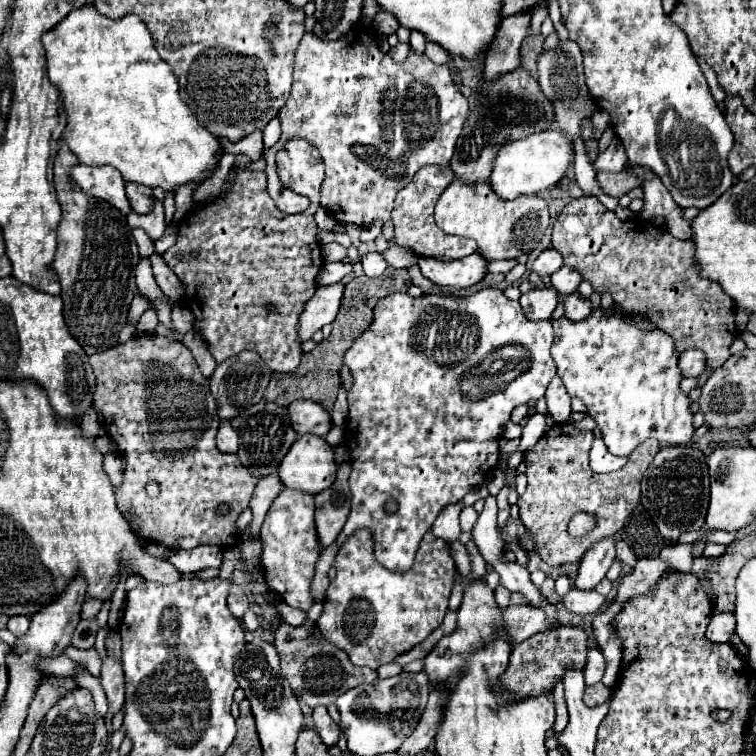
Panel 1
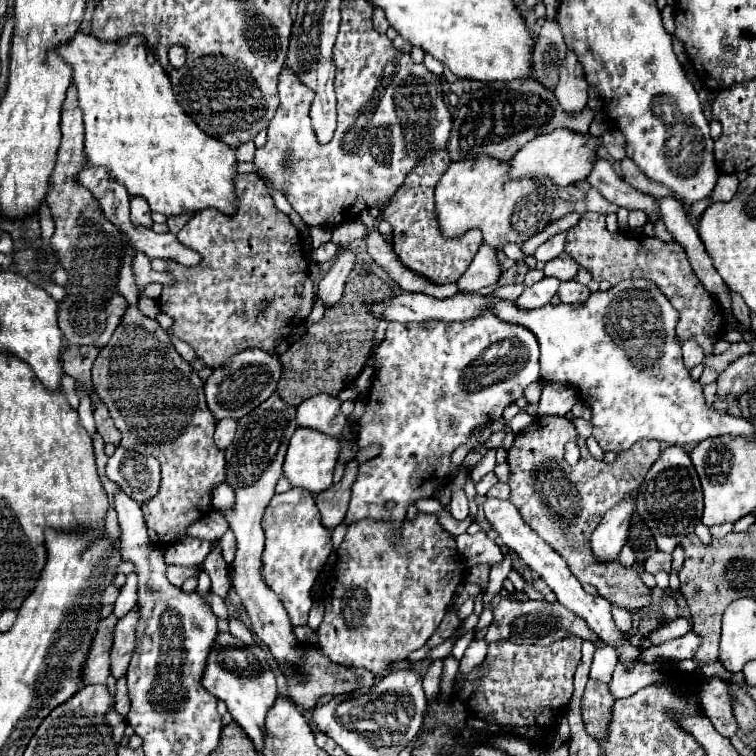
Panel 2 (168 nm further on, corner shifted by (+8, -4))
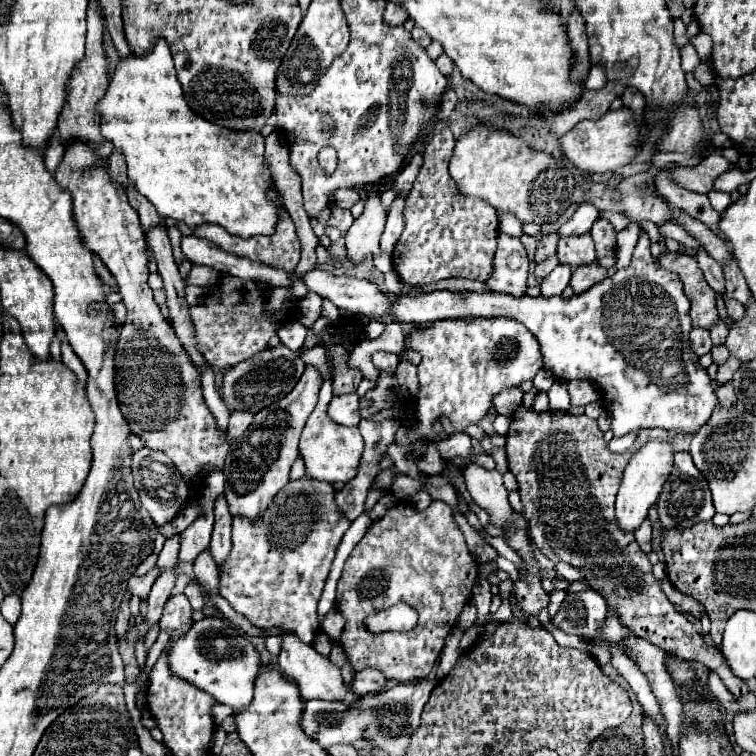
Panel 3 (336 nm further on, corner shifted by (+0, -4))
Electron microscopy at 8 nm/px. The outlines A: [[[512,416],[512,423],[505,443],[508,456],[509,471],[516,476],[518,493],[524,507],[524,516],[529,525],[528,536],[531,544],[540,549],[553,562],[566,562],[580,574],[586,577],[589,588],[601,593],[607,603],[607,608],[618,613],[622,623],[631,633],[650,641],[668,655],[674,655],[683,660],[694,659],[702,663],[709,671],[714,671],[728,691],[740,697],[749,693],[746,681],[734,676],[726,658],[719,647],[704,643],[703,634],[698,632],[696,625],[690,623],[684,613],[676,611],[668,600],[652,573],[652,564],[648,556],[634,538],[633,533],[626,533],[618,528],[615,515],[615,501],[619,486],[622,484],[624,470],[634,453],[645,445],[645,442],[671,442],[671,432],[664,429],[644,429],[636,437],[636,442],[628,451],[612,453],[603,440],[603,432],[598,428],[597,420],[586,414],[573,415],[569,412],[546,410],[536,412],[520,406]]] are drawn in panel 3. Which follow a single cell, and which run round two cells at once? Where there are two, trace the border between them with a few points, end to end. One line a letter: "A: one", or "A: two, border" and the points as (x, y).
A: one

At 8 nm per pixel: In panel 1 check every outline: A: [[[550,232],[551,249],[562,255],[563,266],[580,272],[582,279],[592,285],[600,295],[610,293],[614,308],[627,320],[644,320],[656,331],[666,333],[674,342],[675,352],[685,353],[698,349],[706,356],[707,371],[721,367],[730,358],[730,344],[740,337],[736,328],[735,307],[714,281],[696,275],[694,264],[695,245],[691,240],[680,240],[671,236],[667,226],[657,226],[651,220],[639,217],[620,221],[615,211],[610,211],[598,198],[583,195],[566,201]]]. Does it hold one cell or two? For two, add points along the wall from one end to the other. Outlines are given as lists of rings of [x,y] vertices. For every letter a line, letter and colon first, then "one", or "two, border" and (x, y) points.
A: one

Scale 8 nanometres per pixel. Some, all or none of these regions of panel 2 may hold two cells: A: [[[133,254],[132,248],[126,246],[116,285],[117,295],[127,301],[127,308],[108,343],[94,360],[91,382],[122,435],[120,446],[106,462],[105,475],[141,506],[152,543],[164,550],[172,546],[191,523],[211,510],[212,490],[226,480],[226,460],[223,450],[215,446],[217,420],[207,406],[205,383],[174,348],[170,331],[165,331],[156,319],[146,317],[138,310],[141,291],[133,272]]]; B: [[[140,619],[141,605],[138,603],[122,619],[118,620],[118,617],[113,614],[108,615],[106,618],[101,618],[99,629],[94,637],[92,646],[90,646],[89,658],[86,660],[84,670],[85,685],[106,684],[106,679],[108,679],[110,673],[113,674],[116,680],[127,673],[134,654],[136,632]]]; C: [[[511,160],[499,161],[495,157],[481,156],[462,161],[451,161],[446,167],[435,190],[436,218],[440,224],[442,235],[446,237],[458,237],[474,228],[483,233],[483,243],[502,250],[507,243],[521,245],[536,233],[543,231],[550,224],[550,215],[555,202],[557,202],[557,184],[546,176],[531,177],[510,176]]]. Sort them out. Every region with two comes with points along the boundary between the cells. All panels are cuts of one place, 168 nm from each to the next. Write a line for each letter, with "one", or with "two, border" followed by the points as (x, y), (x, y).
A: two, border (120, 446), (142, 454), (150, 454), (160, 465), (157, 493), (152, 499), (140, 505)
B: two, border (118, 620), (113, 628), (112, 647), (109, 655), (109, 669), (111, 672)
C: one

